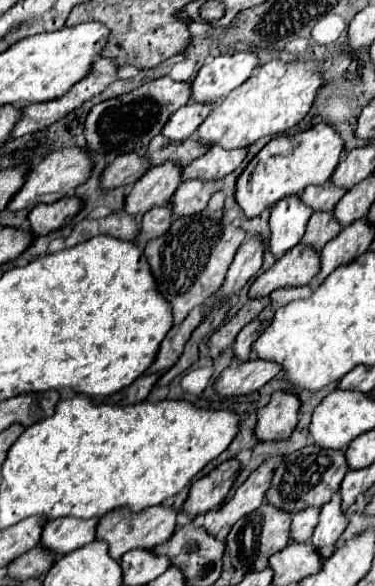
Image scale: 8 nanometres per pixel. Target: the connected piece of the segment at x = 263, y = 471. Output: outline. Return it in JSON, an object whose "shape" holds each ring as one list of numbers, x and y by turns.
{"shape":[[269,458,263,462,233,494,231,500,227,500,219,510,205,514,205,530,211,536,217,536,223,526,233,526,237,520,259,508,263,504,265,492,271,482,271,474,275,466,281,462,281,458]]}

